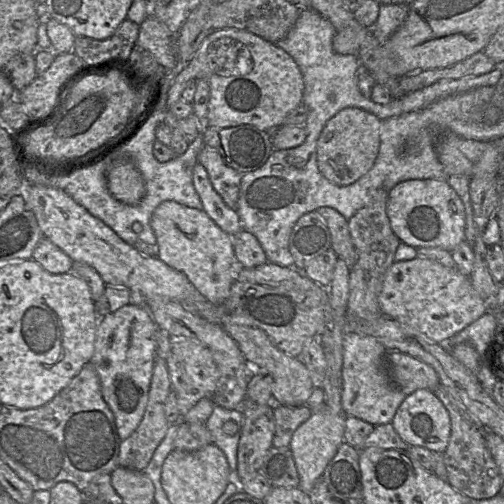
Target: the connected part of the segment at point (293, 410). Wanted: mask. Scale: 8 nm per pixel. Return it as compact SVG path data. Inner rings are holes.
M278 405L274 410L275 434L273 447L289 447L296 429L313 414L309 406L285 406Z

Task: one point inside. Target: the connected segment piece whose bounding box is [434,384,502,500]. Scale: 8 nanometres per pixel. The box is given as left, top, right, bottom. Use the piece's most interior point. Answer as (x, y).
(471, 470)

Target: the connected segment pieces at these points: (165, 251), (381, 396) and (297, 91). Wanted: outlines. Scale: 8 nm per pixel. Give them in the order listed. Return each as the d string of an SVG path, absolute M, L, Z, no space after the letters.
M167 200L152 213L151 228L156 236L158 258L186 275L203 297L222 304L236 281L236 258L232 236L224 232L204 210Z
M346 332L343 339L342 393L345 414L373 426L391 423L406 395L390 380L385 356L388 350L372 336Z
M225 28L212 31L186 65L181 65L177 59L177 73L167 95L168 110L181 98L187 83L198 79L207 80L210 86L205 126L229 128L253 125L260 130L271 132L283 126L285 117L303 101L304 81L295 60L277 44L245 30Z

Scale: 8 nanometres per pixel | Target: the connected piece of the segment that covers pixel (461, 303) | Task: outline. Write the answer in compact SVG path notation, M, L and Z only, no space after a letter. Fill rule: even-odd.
M417 257L394 262L387 270L379 295L383 315L404 328L412 328L429 341L445 344L487 312L483 299L473 288L470 277L457 268L448 268L436 260Z

